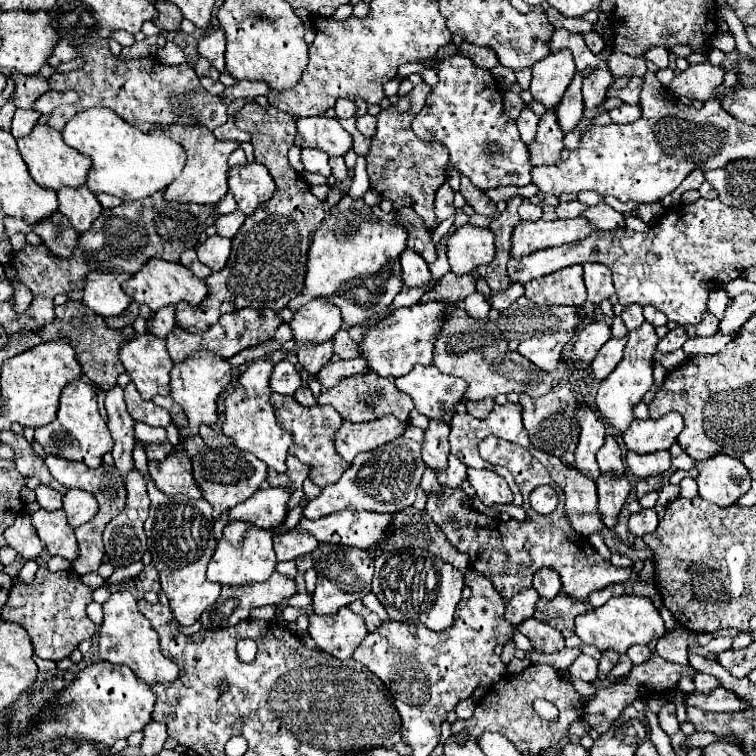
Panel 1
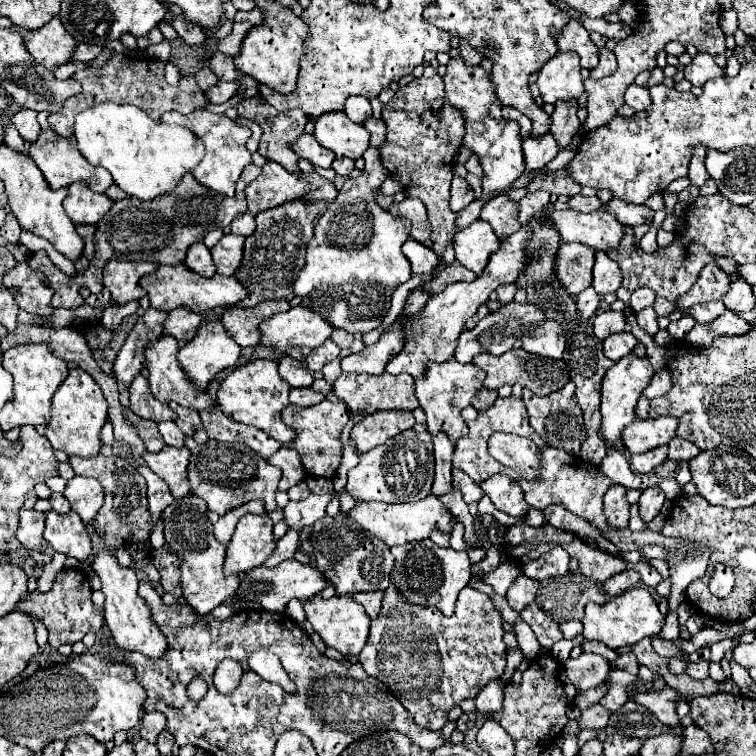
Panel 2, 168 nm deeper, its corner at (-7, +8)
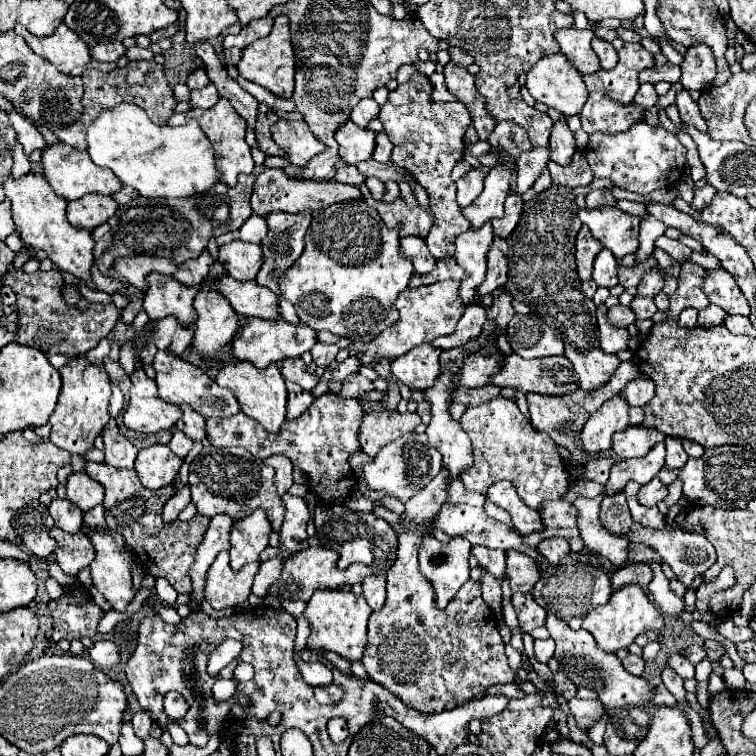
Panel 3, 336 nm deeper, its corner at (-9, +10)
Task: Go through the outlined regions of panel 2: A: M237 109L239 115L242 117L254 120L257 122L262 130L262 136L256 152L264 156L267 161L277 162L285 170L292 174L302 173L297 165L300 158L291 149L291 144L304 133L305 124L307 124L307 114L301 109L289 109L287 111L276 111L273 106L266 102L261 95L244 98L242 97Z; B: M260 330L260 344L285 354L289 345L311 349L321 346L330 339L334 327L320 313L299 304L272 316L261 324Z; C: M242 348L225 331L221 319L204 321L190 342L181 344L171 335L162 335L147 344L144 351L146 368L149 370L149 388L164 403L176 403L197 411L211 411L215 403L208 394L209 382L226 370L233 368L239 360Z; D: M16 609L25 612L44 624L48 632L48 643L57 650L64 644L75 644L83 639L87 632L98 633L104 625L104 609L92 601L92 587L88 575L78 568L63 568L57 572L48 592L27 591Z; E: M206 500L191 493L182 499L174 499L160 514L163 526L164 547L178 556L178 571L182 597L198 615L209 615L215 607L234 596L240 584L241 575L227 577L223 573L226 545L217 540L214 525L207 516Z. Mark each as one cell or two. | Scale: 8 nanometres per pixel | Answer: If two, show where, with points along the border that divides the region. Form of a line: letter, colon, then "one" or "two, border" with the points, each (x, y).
A: one
B: one
C: two, border (181, 344), (176, 353), (176, 362), (181, 368), (181, 372), (202, 391), (207, 392)
D: one
E: one

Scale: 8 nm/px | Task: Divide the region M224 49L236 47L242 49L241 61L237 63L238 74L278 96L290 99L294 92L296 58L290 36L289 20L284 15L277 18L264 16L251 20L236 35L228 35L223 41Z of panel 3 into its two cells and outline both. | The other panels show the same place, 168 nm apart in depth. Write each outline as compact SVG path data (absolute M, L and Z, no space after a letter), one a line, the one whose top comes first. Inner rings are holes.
M284 15L274 19L269 36L255 40L250 46L242 49L241 61L236 65L238 74L278 96L290 99L294 92L296 58L290 36L289 20Z
M264 16L263 18L251 20L247 26L242 27L239 34L228 35L224 38L224 49L231 47L245 49L255 42L255 40L260 40L269 36L273 24L274 18L271 18L271 16Z

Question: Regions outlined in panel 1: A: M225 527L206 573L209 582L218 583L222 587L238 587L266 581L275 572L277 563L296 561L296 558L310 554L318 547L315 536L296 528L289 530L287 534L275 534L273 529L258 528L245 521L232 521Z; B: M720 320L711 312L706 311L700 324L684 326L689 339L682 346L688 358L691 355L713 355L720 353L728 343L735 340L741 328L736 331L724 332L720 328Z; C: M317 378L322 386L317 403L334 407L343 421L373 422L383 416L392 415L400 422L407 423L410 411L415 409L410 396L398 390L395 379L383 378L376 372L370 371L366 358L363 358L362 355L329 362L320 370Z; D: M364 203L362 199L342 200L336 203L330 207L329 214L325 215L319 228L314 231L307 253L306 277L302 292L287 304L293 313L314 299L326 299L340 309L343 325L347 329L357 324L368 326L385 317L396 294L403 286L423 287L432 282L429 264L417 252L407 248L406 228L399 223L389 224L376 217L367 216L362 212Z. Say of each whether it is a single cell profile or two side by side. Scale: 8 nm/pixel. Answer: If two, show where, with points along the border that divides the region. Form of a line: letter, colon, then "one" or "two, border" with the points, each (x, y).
A: two, border (275, 534), (272, 537), (272, 548), (277, 562)
B: two, border (721, 331), (711, 336), (689, 338)
C: two, border (369, 371), (350, 375), (332, 386), (322, 387)
D: two, border (406, 248), (399, 254), (401, 279), (405, 285)

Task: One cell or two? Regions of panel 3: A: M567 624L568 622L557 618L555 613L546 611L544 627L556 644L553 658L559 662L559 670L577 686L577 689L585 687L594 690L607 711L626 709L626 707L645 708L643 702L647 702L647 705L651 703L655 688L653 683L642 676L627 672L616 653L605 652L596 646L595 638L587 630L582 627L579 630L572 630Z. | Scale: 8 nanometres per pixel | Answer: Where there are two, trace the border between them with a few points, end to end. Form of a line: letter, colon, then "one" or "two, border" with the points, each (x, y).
A: one

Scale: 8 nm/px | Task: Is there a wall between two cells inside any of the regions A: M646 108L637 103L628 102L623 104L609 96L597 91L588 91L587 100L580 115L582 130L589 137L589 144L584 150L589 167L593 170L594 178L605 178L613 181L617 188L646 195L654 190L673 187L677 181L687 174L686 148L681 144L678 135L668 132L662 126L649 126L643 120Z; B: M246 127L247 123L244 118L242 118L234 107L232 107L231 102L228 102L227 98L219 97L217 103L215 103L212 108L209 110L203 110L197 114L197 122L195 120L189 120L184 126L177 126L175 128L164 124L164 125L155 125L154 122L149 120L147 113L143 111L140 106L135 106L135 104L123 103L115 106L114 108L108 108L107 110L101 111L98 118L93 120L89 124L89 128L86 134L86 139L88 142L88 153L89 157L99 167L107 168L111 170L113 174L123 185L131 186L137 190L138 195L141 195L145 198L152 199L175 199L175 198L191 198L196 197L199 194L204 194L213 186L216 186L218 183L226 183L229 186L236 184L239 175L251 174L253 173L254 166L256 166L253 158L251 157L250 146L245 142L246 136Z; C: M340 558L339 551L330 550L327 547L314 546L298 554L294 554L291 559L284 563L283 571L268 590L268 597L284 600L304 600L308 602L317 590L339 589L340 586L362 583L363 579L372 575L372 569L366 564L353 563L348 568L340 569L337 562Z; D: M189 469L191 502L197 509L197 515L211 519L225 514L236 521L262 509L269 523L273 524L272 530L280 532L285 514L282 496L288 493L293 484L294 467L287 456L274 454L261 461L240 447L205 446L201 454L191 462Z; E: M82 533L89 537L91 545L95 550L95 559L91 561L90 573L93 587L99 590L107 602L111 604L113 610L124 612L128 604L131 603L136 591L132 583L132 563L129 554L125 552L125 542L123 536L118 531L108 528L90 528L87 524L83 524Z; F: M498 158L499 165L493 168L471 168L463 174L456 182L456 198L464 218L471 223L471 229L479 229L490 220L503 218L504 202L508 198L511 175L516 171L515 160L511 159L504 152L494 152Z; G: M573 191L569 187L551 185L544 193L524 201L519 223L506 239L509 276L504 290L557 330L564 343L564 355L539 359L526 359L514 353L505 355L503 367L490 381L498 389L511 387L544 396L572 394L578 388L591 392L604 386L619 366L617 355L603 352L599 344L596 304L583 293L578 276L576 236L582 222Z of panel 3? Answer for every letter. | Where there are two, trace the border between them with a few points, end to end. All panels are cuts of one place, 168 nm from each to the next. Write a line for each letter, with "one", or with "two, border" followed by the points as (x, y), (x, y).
A: two, border (643, 121), (637, 121), (622, 132), (612, 134), (593, 132), (590, 135)
B: two, border (197, 121), (200, 129), (213, 146), (215, 164), (220, 173), (220, 182)
C: one
D: two, border (264, 461), (274, 471), (272, 482), (276, 491), (281, 496)
E: one
F: two, border (490, 169), (484, 177), (482, 189), (461, 209)
G: two, border (564, 354), (577, 375), (579, 387)

